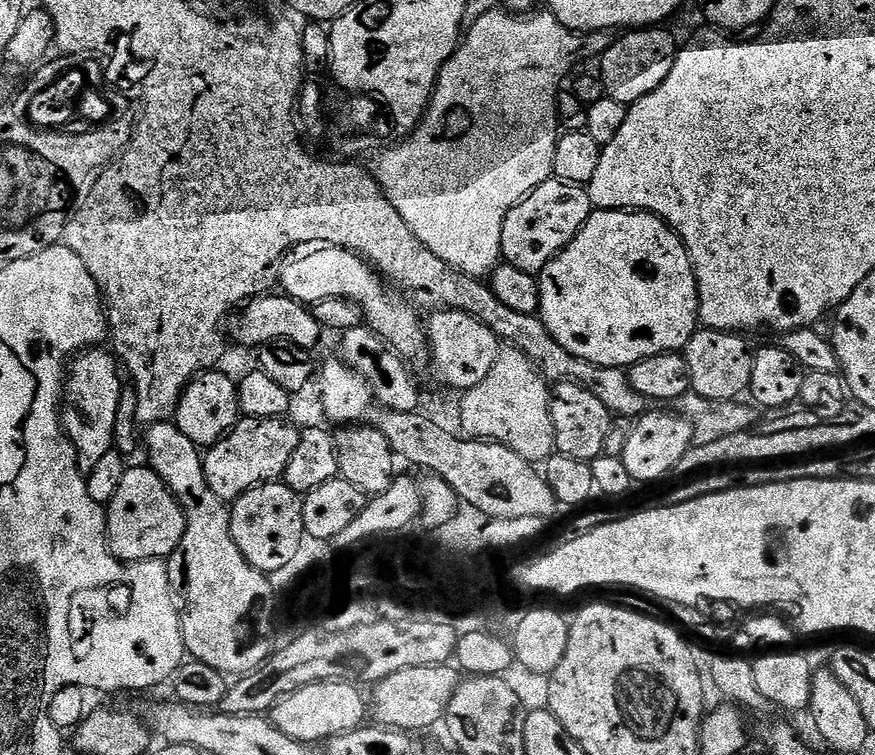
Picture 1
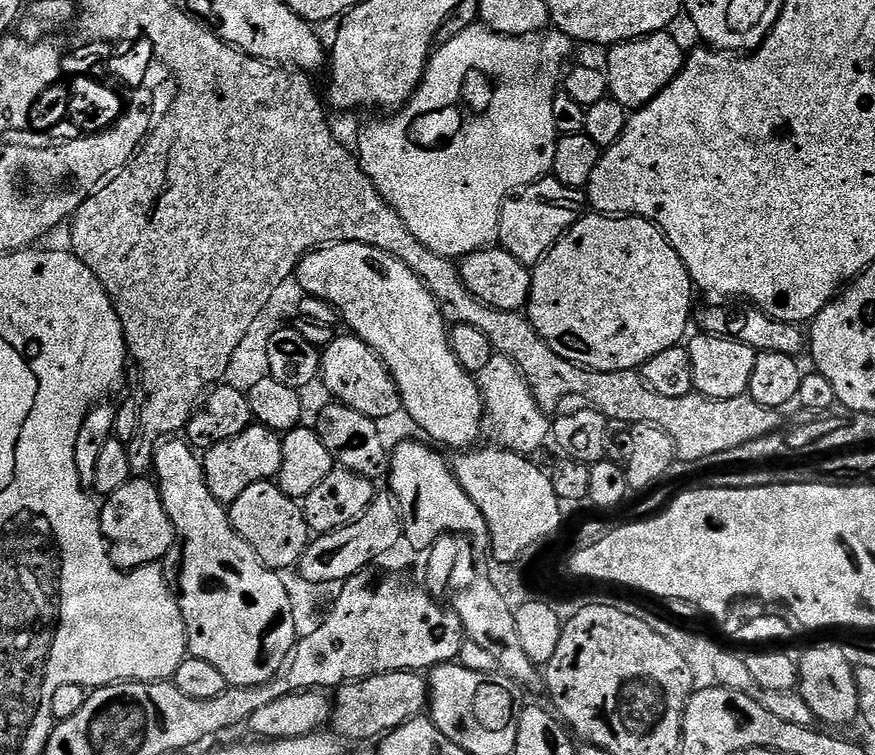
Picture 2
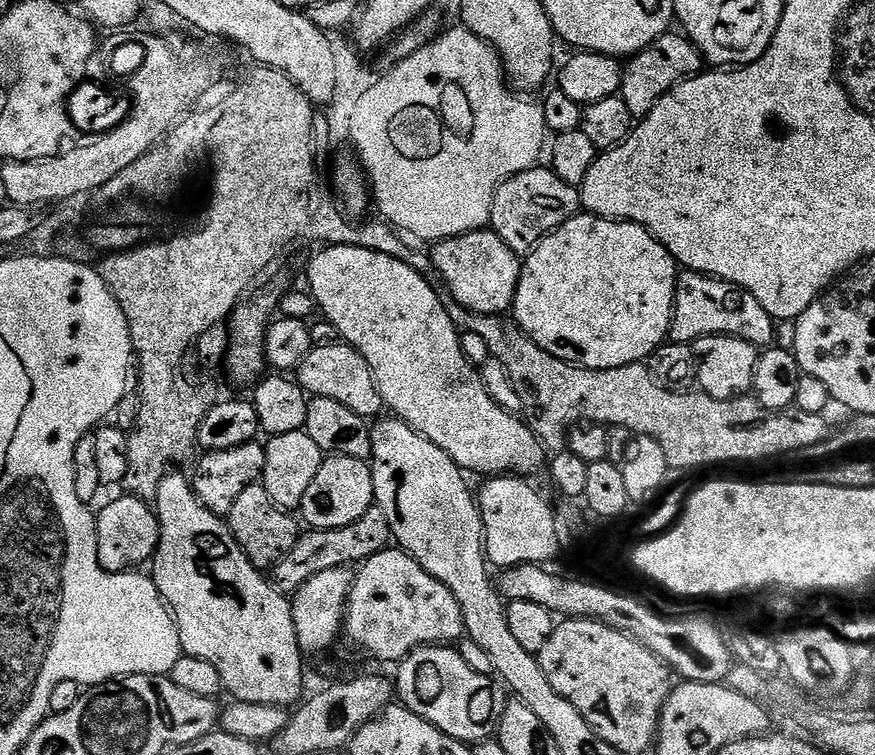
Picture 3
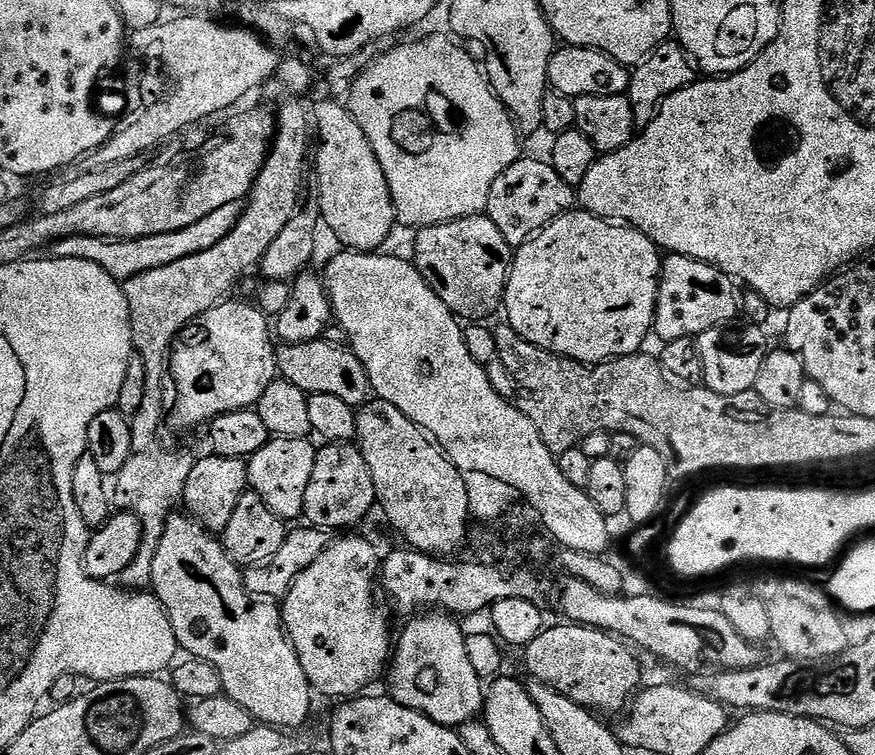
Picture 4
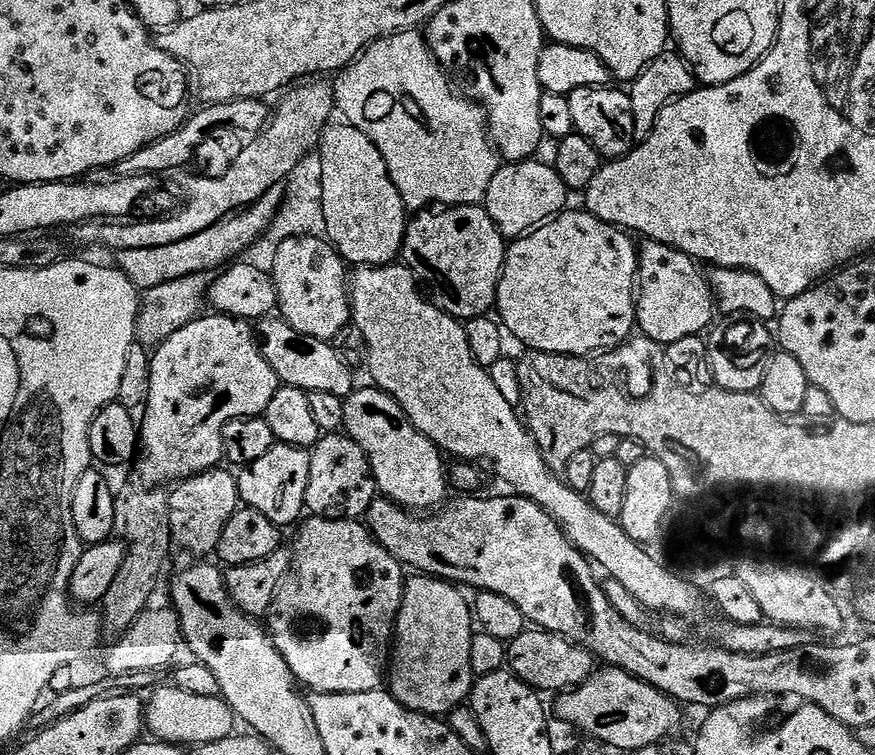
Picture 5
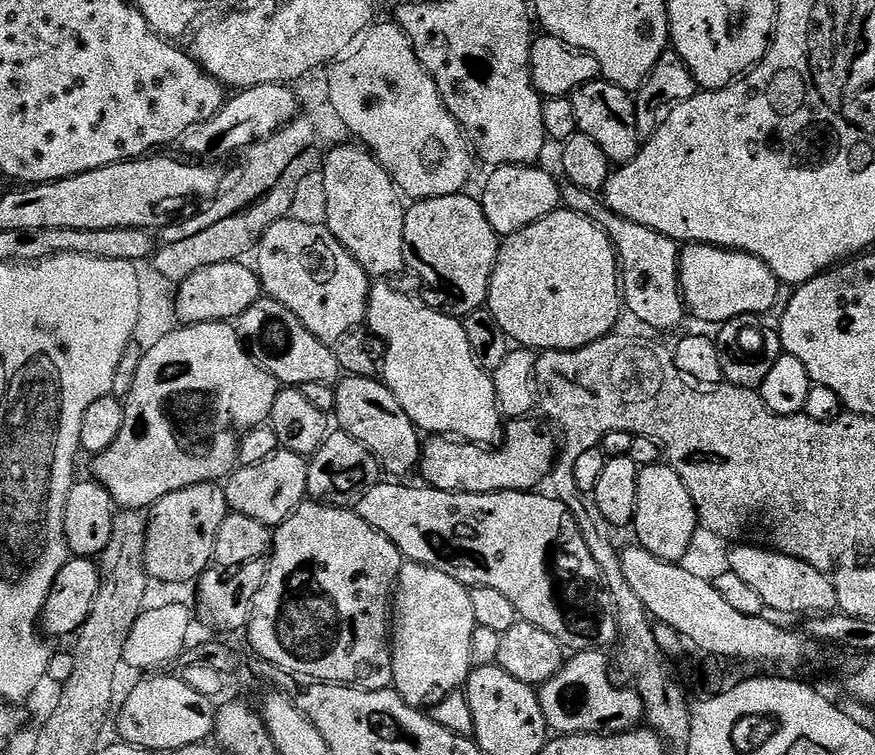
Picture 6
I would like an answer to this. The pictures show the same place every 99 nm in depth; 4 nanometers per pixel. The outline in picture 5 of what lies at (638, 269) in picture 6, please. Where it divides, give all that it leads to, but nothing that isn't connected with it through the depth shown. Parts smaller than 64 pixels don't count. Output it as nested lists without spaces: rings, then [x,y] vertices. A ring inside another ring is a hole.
[[[644,240],[638,251],[640,270],[636,290],[636,326],[639,335],[667,346],[682,338],[707,333],[713,323],[712,315],[717,315],[718,305],[712,281],[700,269],[703,267],[686,253],[657,240]]]

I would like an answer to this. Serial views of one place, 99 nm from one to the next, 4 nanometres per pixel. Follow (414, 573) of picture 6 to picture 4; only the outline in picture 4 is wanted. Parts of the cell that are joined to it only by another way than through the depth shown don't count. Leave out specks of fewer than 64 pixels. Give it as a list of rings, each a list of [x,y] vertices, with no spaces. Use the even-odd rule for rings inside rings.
[[[420,614],[409,619],[404,633],[399,633],[390,660],[392,699],[402,706],[429,716],[445,726],[459,726],[475,720],[484,711],[485,685],[474,674],[466,654],[466,632],[448,614]]]

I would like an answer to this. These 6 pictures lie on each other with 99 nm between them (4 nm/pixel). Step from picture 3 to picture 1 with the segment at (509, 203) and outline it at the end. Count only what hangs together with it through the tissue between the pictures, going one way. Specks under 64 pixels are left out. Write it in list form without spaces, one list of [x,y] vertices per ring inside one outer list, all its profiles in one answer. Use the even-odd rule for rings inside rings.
[[[555,178],[542,182],[542,186],[516,201],[512,209],[505,212],[498,252],[504,255],[503,259],[510,266],[538,274],[569,244],[574,234],[582,230],[586,218],[590,218],[593,211],[594,205],[587,187]]]

